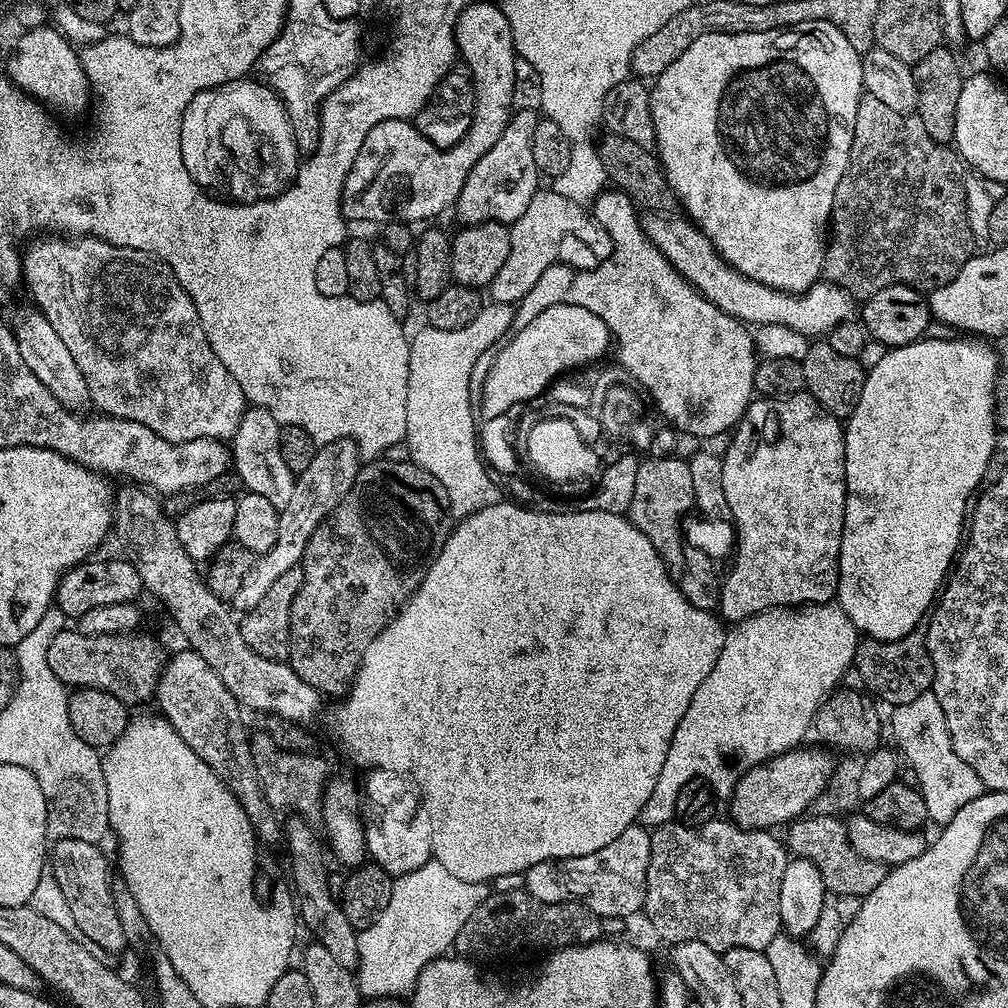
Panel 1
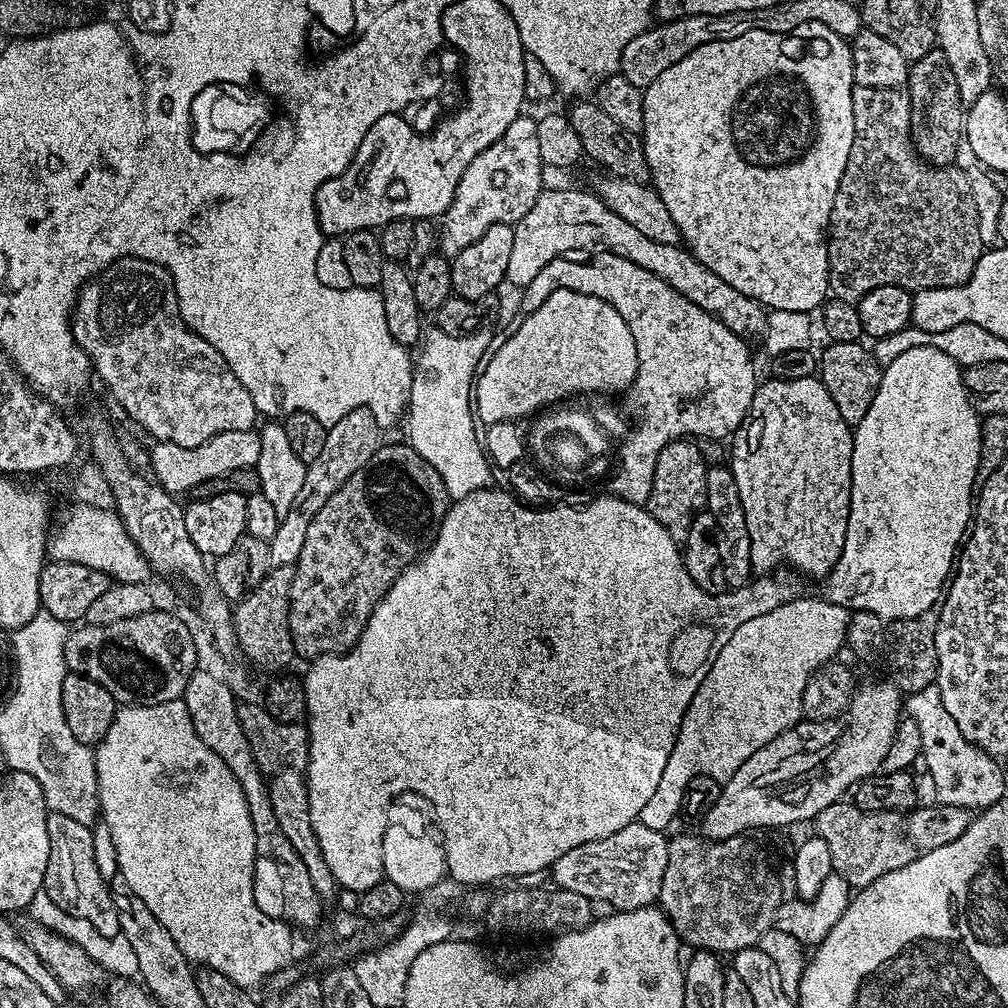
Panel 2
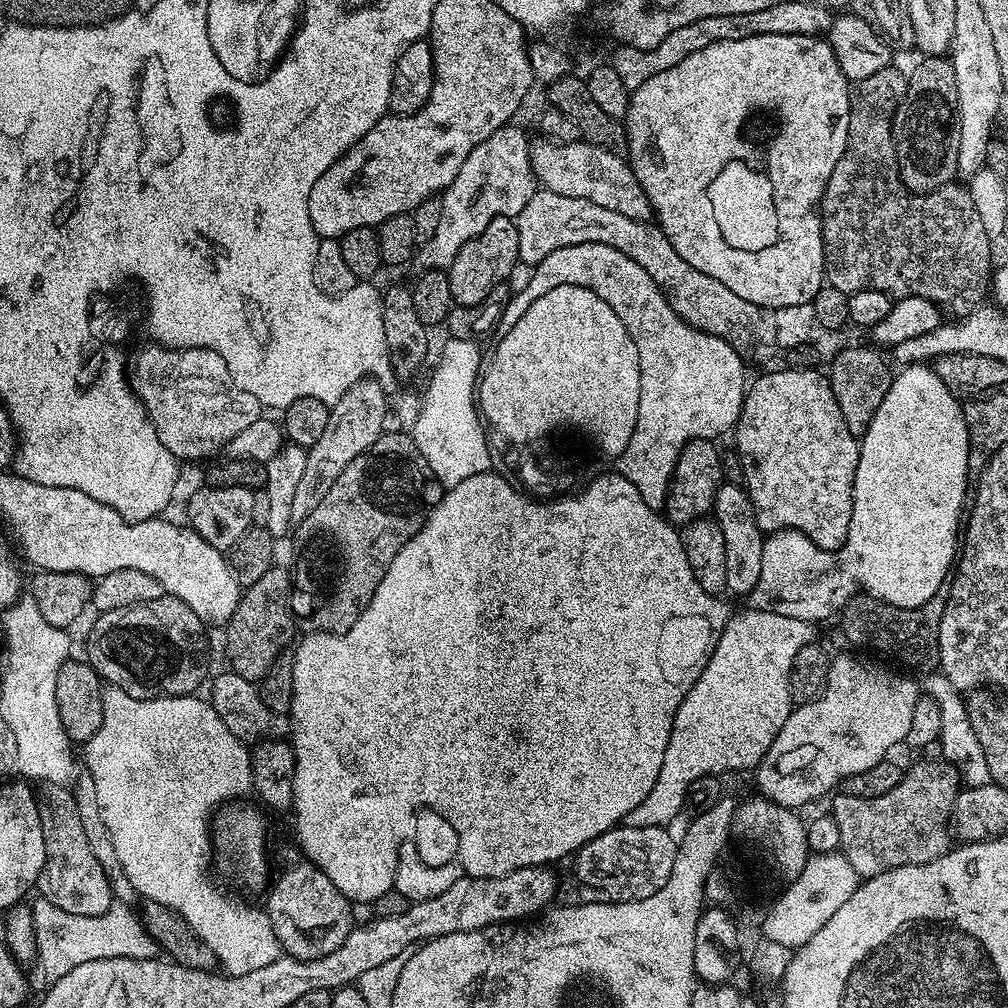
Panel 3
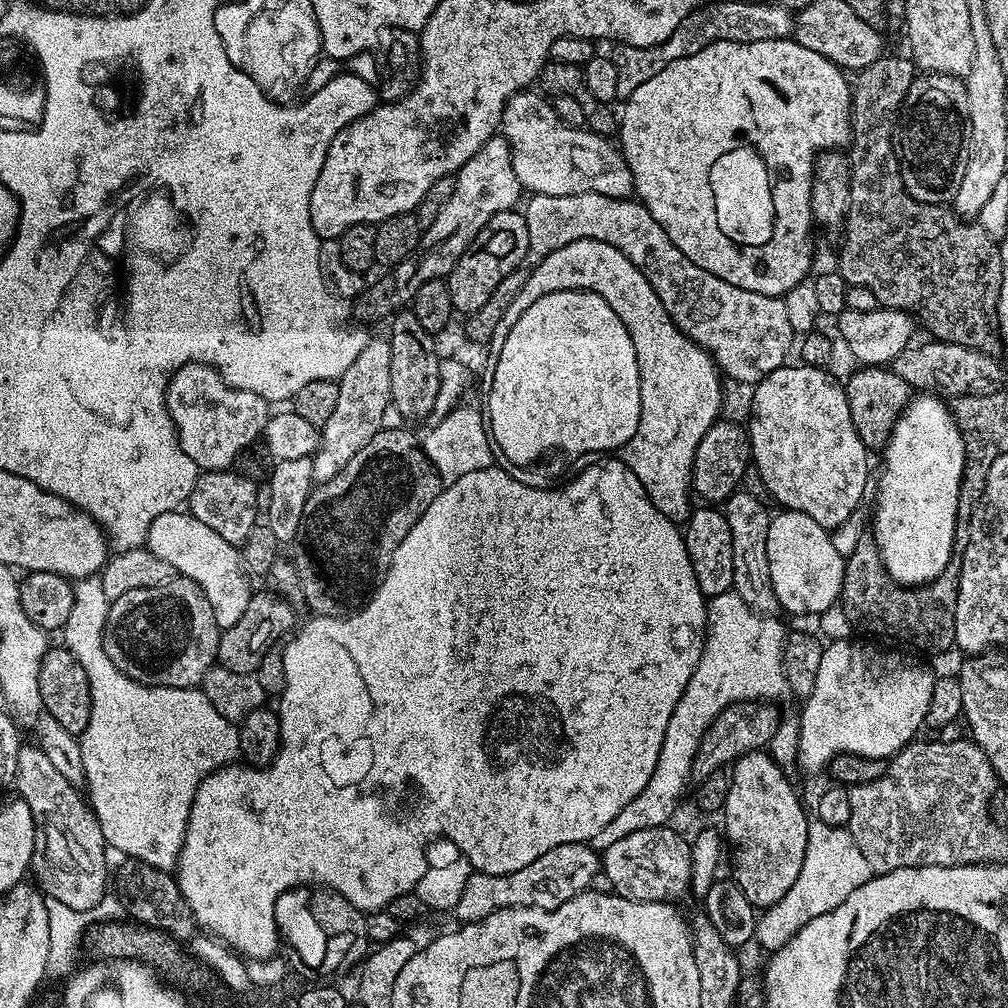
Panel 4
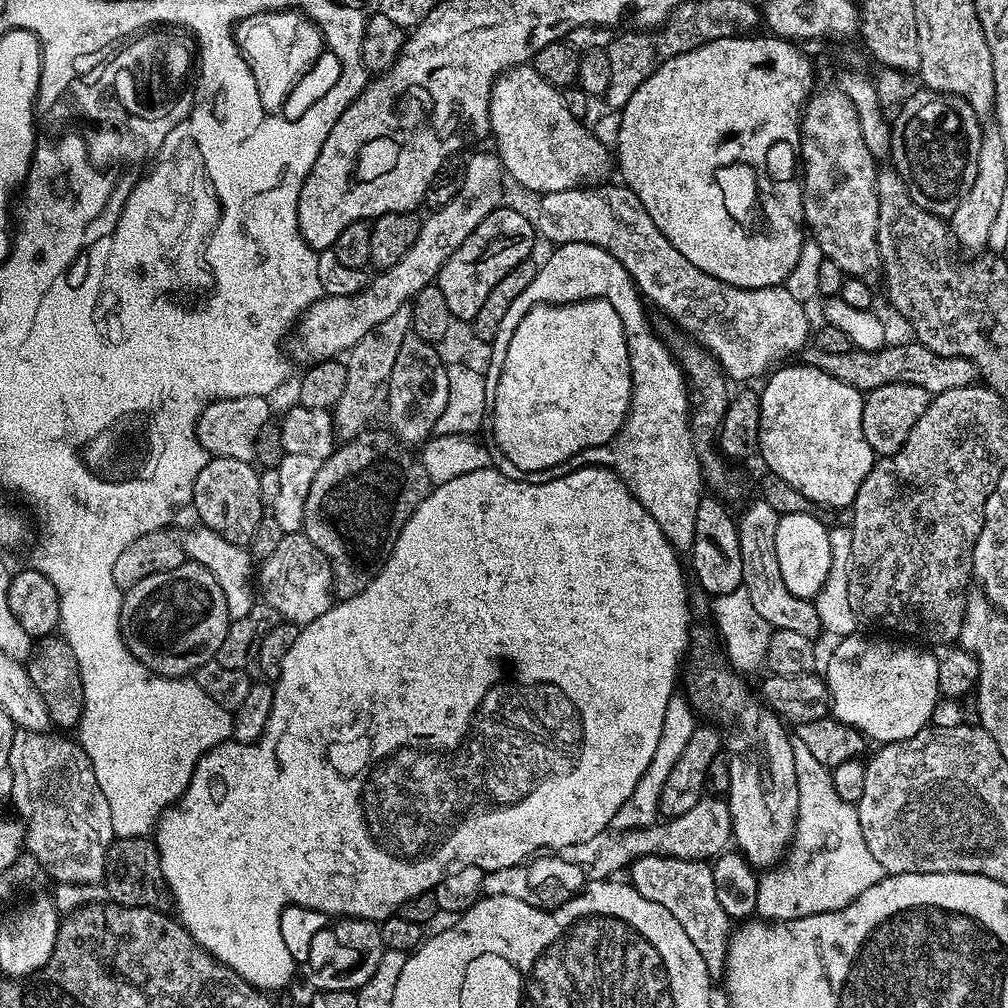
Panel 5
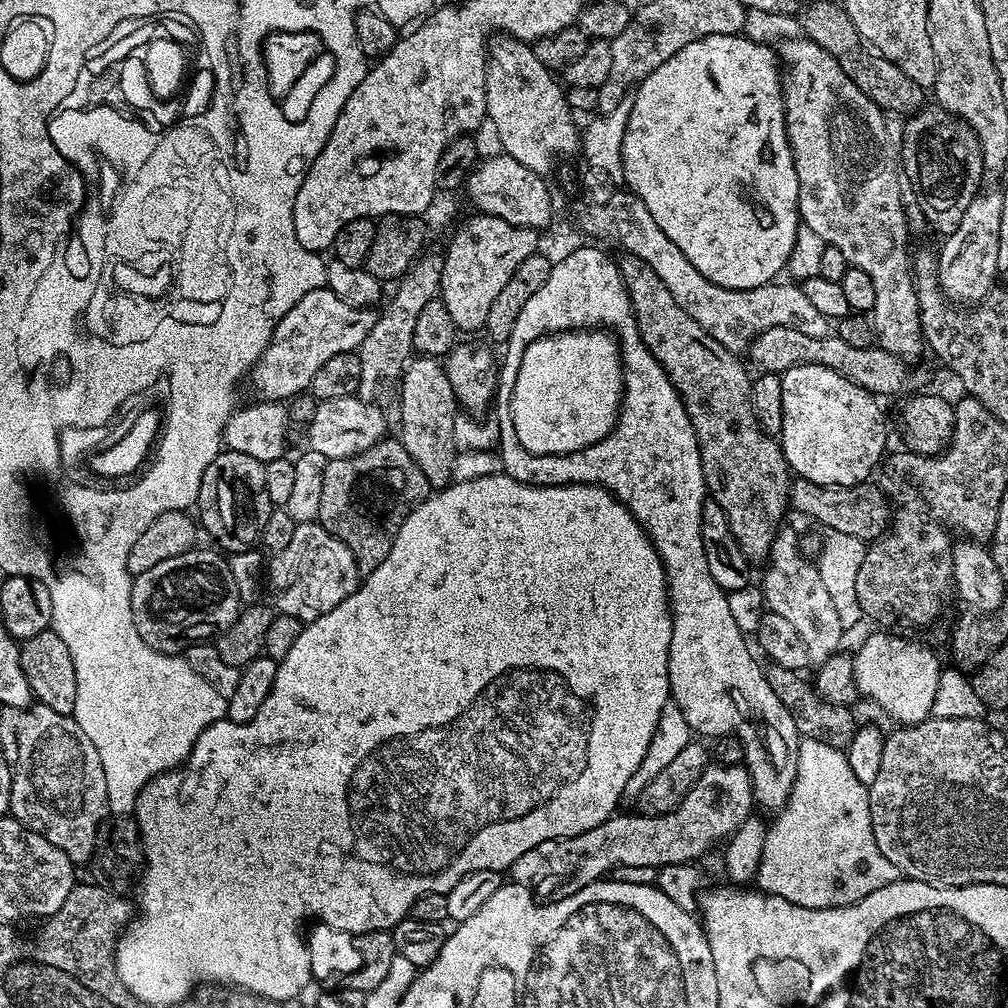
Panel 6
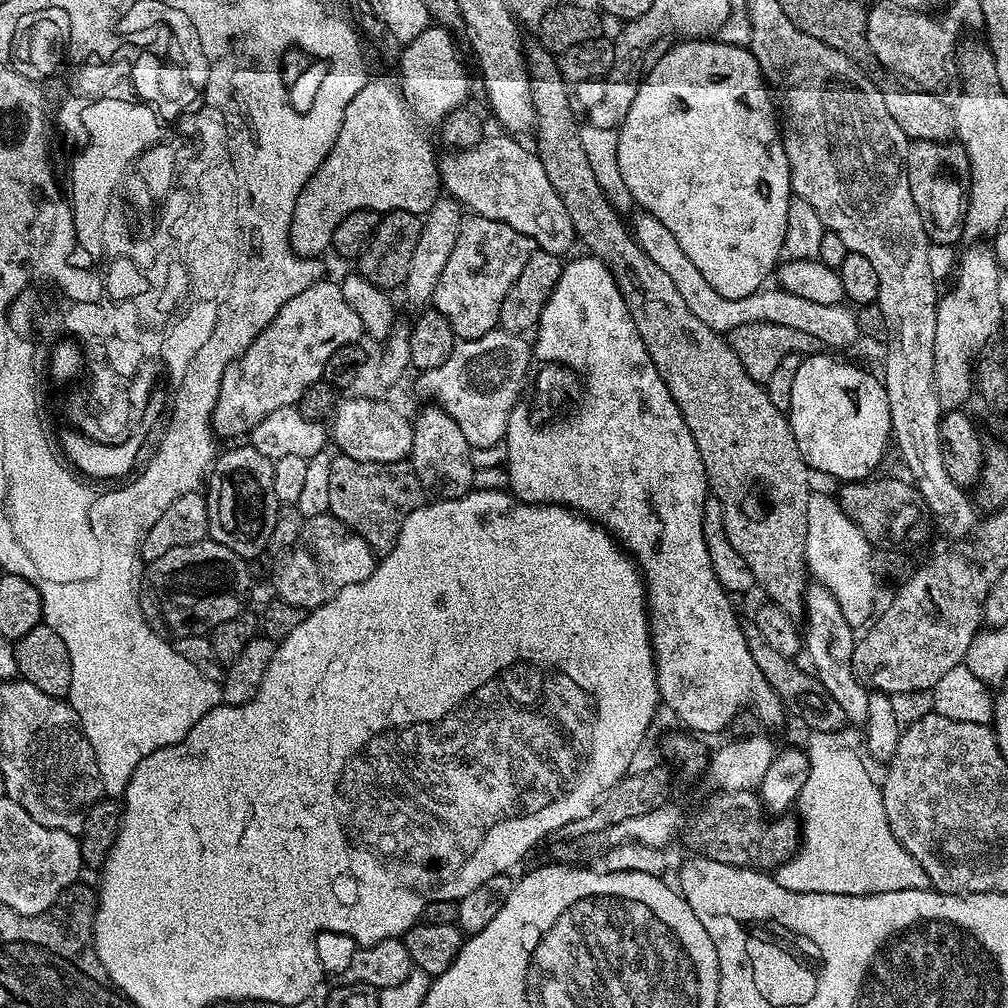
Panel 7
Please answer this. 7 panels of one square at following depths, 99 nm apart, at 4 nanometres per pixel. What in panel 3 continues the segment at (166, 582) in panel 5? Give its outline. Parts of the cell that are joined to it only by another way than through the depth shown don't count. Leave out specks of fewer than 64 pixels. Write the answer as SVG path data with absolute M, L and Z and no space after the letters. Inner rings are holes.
M163 595L150 602L101 612L88 636L87 663L99 674L105 685L130 694L135 700L149 700L155 696L190 696L209 675L208 644L204 641L206 625L186 602L176 596Z

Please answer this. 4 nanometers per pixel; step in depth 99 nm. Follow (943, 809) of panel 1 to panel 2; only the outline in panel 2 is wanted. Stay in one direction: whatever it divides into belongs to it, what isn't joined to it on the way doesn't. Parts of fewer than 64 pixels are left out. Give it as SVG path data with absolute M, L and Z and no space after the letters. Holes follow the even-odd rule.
M935 684L907 697L906 716L918 726L922 760L928 763L932 788L937 796L935 799L939 803L983 810L1005 799L1004 772L1000 769L1003 767L980 748L975 748L969 740L962 738L962 730L958 730L958 722L950 718L946 706L942 706L942 694Z

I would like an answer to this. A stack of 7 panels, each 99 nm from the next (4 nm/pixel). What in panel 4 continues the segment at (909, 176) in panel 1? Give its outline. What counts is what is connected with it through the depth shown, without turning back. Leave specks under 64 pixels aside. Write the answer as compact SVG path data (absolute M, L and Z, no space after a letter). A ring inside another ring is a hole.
M881 54L877 60L870 62L870 66L861 68L855 73L852 89L852 111L850 113L850 129L856 137L852 140L852 152L850 151L850 179L848 182L848 211L844 214L844 227L842 237L844 241L840 244L840 265L838 271L840 277L850 286L866 286L874 294L877 305L882 308L893 308L911 314L917 321L924 323L924 328L929 333L929 337L937 340L945 340L958 346L967 348L979 348L982 352L992 352L995 344L998 344L998 332L994 327L996 322L996 307L1000 297L1000 287L1002 286L1002 254L999 243L990 234L986 234L984 227L979 222L971 219L961 219L951 207L943 204L919 204L907 190L900 177L900 160L894 155L894 125L904 103L904 96L910 90L910 86L915 82L918 69L907 55L888 56Z

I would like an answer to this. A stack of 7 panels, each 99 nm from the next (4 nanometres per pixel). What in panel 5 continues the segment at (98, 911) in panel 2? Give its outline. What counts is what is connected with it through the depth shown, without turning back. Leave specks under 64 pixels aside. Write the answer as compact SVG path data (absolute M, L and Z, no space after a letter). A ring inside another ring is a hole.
M13 731L10 804L16 807L15 815L23 823L27 851L45 873L52 872L53 878L64 884L99 883L104 877L106 854L114 839L110 806L106 803L106 794L102 794L102 786L98 786L98 778L94 778L94 766L84 752L84 744L75 744L67 740L64 734L52 735L48 732Z

